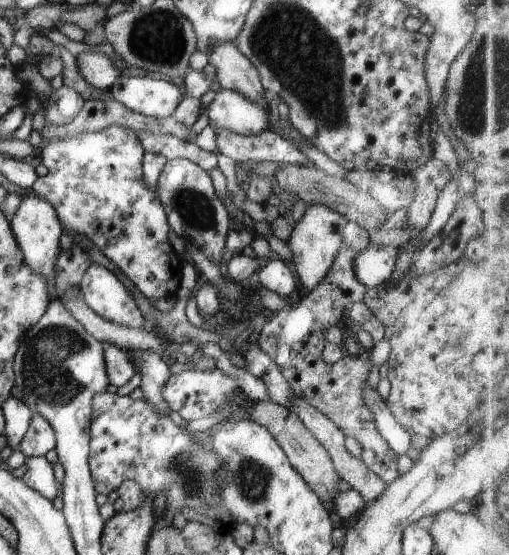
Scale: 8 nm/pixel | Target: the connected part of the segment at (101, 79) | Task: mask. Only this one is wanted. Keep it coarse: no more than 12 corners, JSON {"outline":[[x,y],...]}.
{"outline":[[102,52],[80,53],[82,77],[108,91],[123,65]]}

